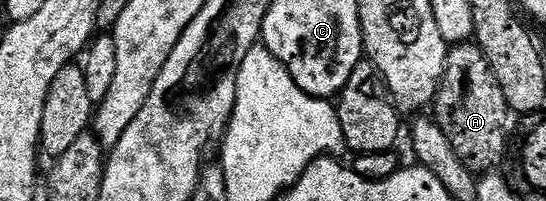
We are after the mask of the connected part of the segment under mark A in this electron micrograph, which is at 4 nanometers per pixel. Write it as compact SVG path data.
M459 43L449 48L448 67L440 81L440 90L436 92L435 109L434 119L442 127L446 139L450 139L454 155L466 163L473 175L493 172L508 145L510 110L479 45Z

